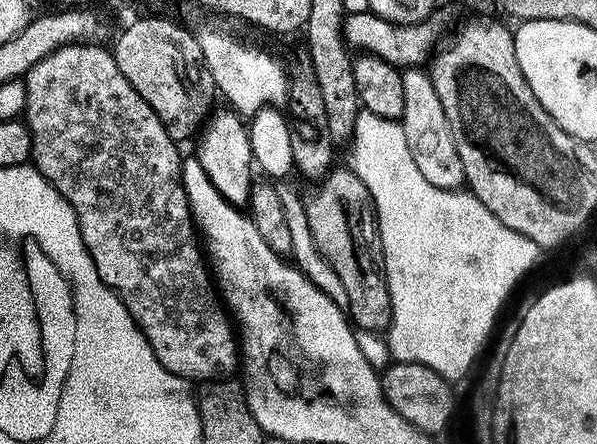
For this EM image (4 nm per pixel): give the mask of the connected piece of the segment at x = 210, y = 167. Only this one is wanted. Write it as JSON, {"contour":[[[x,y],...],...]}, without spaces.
{"contour":[[[223,105],[224,107],[217,106],[215,111],[205,120],[205,127],[201,128],[196,143],[198,147],[196,153],[194,153],[199,166],[205,171],[207,178],[213,183],[215,190],[231,205],[236,208],[242,209],[247,206],[249,201],[249,195],[252,192],[254,184],[254,162],[252,159],[252,148],[250,147],[249,141],[249,128],[243,121],[243,118],[232,110],[229,106]]]}

